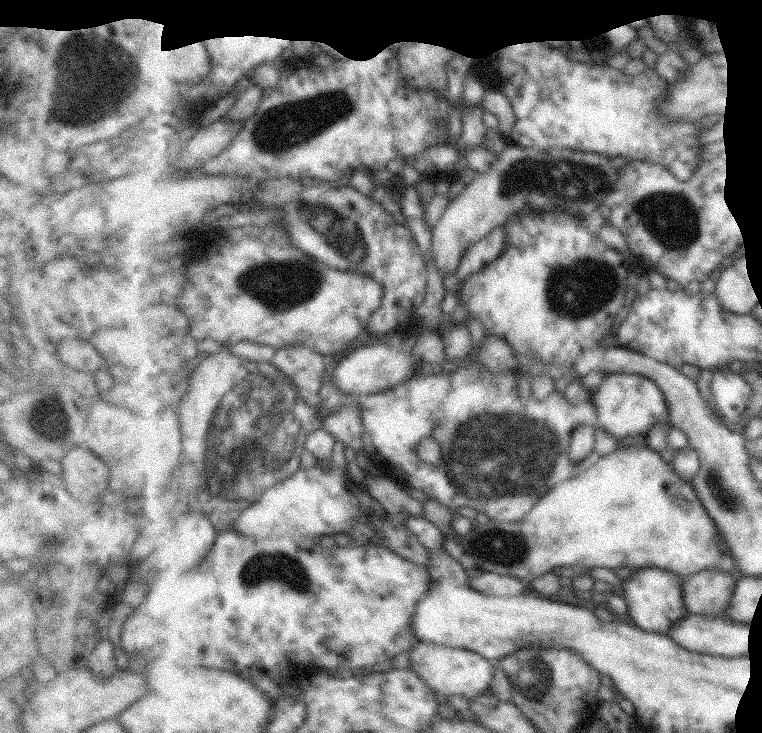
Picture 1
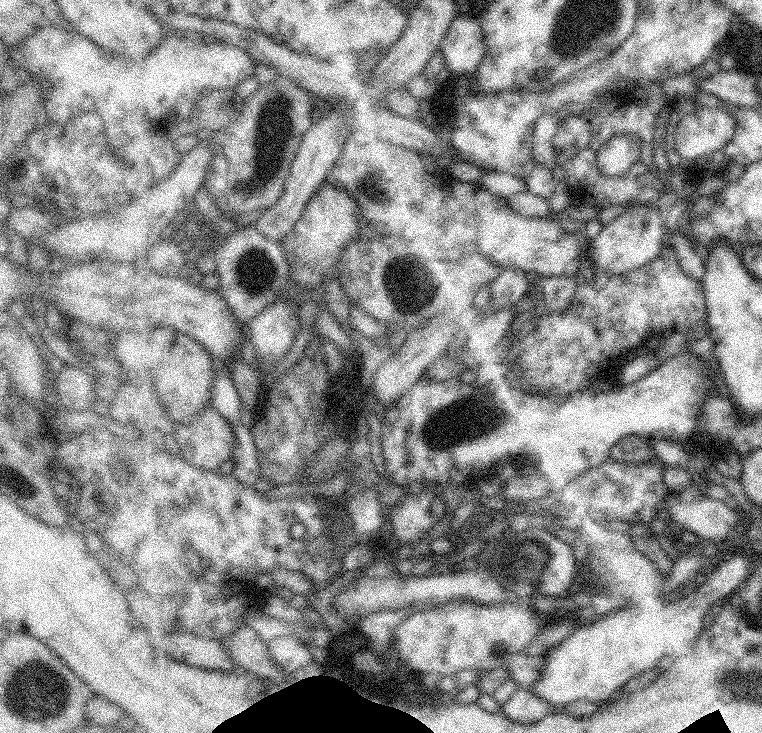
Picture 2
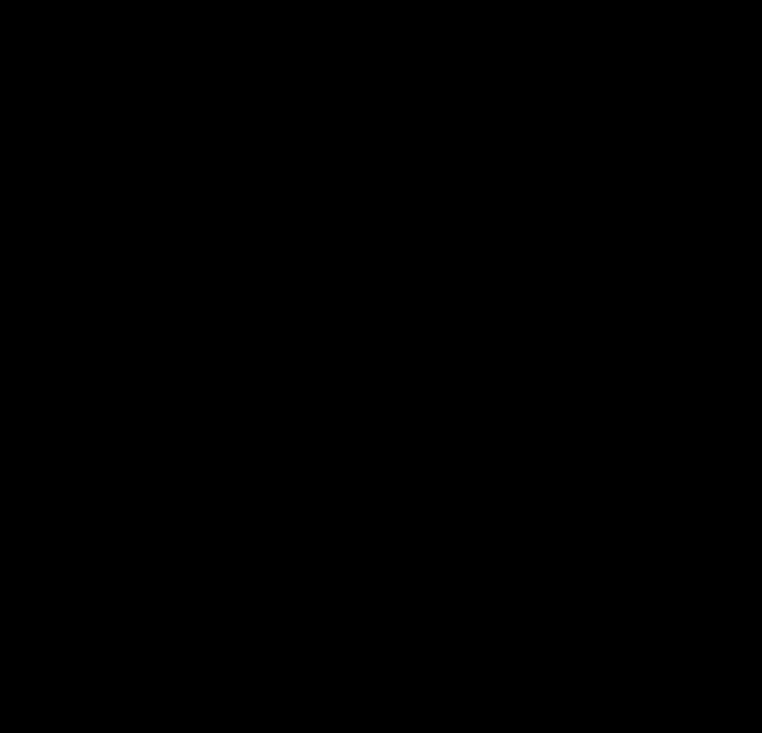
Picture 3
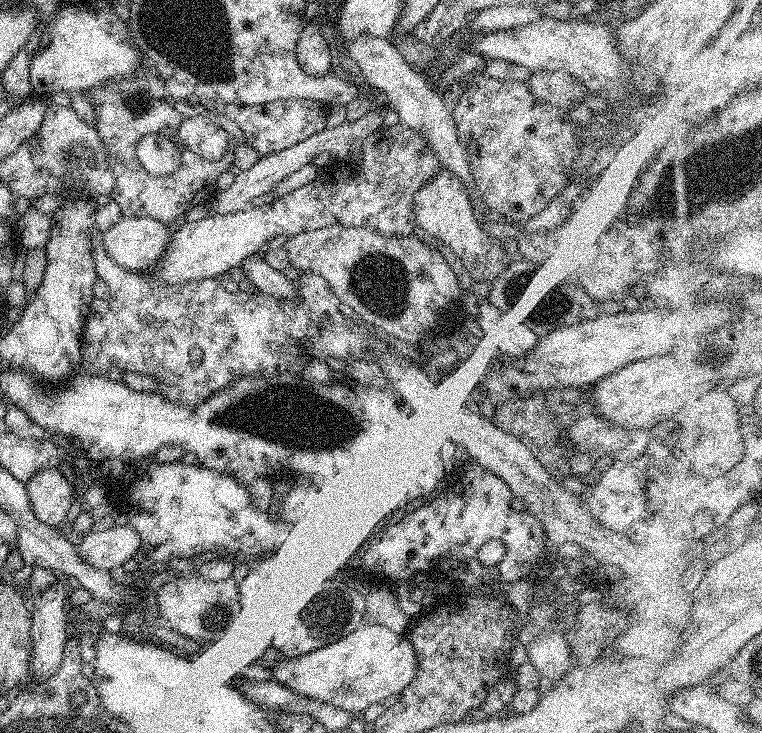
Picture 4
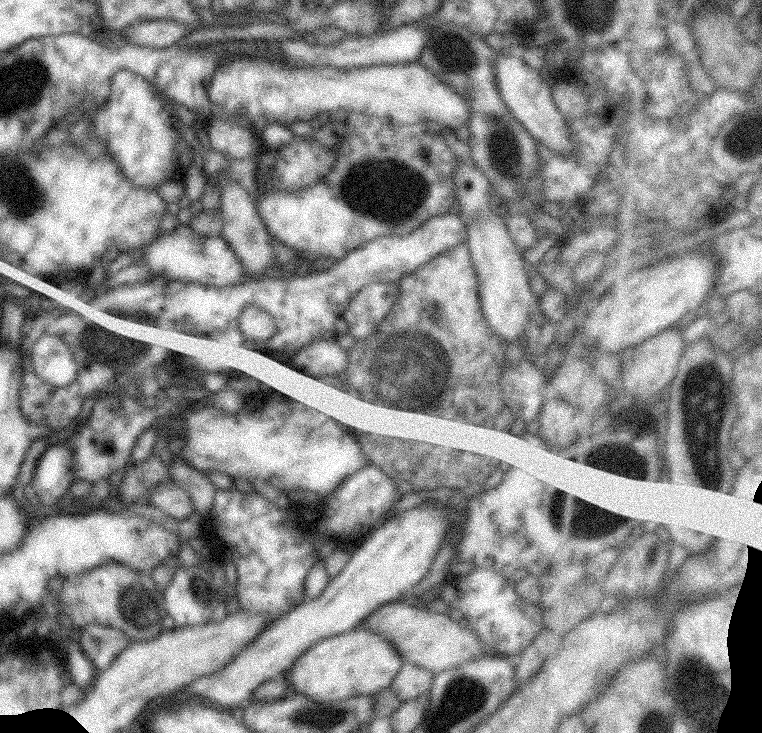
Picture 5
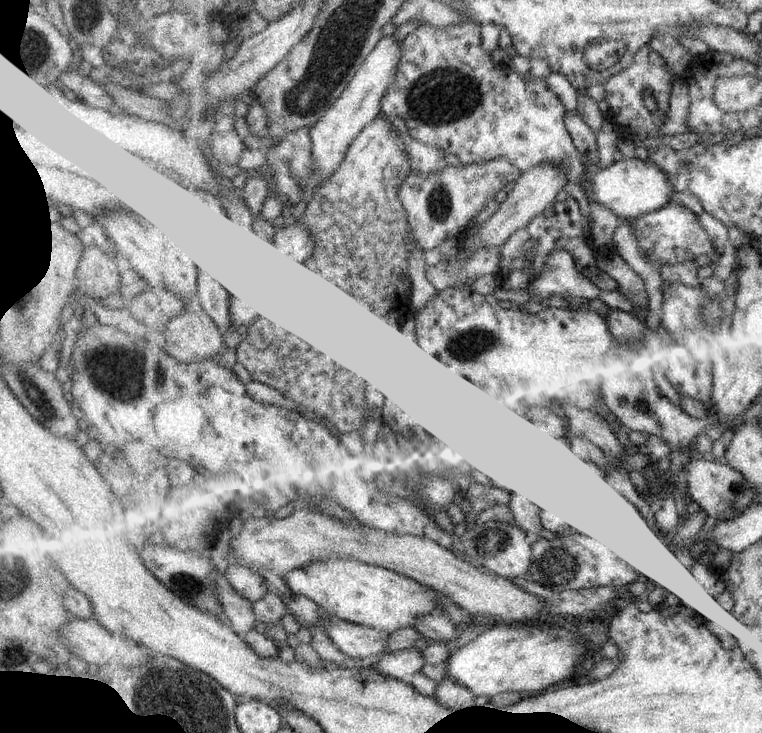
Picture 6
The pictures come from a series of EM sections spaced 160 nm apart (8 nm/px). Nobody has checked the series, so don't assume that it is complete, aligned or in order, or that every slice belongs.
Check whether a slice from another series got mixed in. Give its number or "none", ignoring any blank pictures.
none

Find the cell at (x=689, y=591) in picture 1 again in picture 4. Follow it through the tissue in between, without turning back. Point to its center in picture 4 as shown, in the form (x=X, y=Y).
(x=50, y=494)

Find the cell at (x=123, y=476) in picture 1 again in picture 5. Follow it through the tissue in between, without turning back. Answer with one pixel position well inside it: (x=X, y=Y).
(x=523, y=388)

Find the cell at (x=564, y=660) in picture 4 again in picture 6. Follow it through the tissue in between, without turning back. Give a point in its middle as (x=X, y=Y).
(x=249, y=585)

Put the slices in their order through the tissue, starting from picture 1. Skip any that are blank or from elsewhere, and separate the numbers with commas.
1, 5, 6, 2, 4

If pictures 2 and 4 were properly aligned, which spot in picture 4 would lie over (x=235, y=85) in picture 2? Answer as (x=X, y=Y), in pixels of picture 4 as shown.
(x=541, y=66)

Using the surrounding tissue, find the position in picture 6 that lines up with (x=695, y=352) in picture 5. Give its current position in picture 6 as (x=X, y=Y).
(x=64, y=253)

